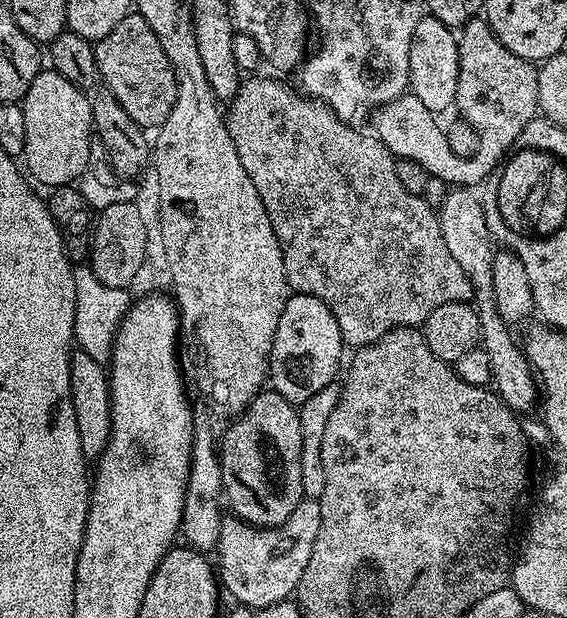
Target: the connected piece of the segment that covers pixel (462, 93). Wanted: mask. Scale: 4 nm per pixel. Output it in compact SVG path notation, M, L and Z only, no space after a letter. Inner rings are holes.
M474 18L468 20L467 23L460 29L459 39L457 42L459 46L459 86L457 87L457 103L455 105L456 111L458 112L460 119L467 121L473 129L479 134L479 150L473 155L472 163L485 164L484 171L486 173L494 172L494 170L500 165L501 161L509 155L509 148L515 142L517 135L529 125L531 118L538 115L539 109L537 106L537 99L539 98L539 82L537 81L537 68L535 67L534 61L524 60L519 58L515 54L511 54L511 50L507 50L507 46L503 46L499 42L497 35L491 30L489 21L484 18Z

